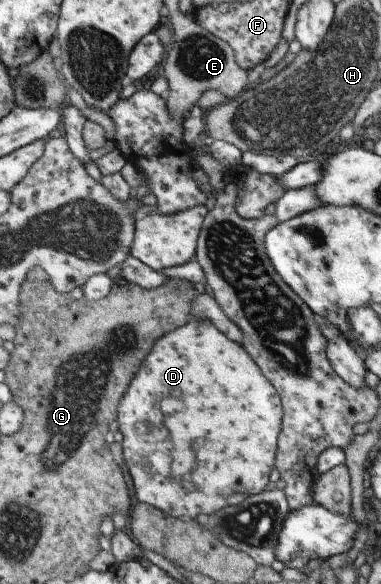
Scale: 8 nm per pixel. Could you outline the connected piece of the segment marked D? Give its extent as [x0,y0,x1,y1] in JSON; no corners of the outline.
[119,320,284,519]

